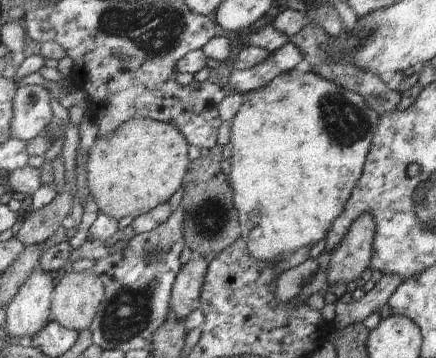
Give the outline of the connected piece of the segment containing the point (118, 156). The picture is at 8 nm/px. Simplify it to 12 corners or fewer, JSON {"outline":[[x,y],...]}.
{"outline":[[143,118],[98,139],[101,213],[145,215],[184,187],[190,143]]}

